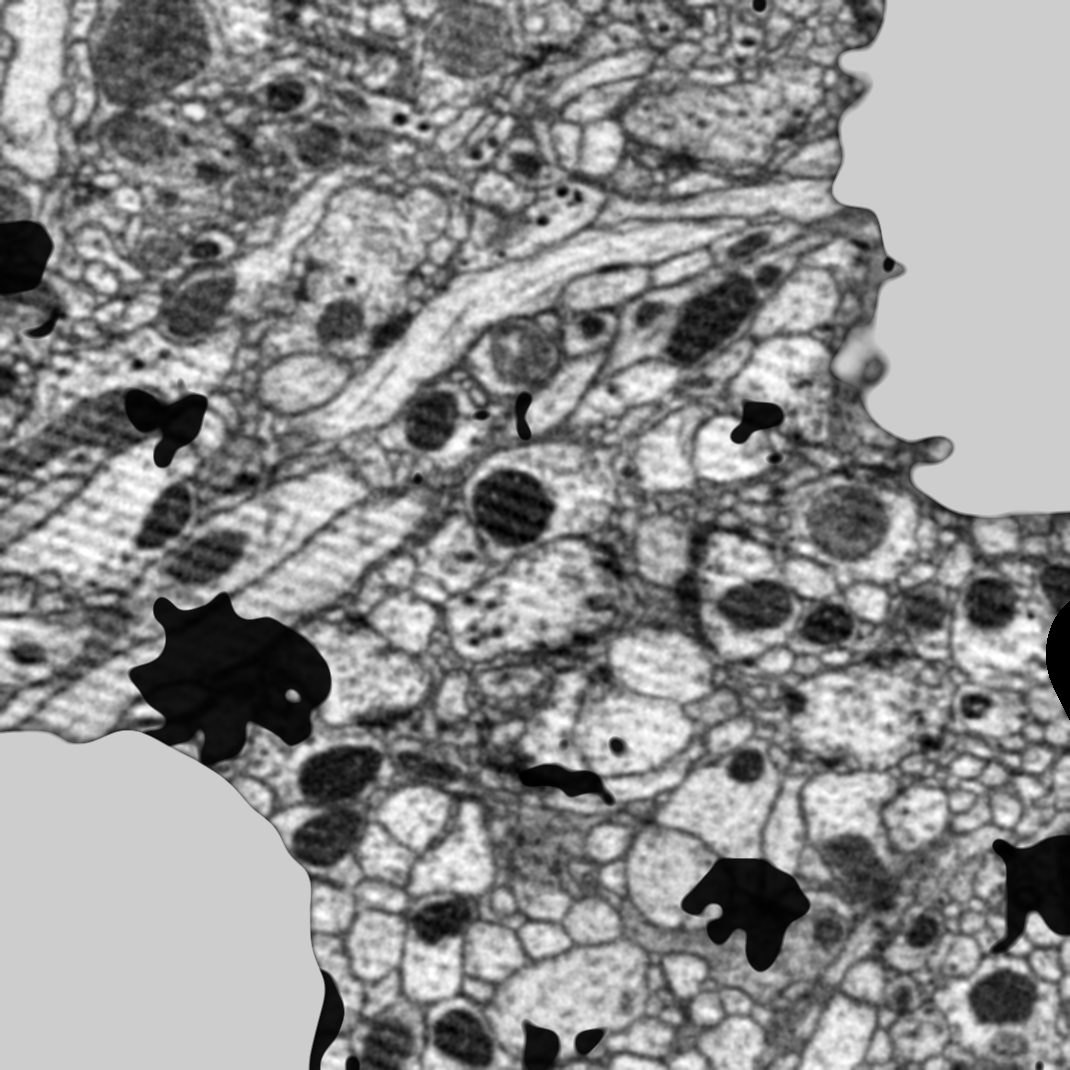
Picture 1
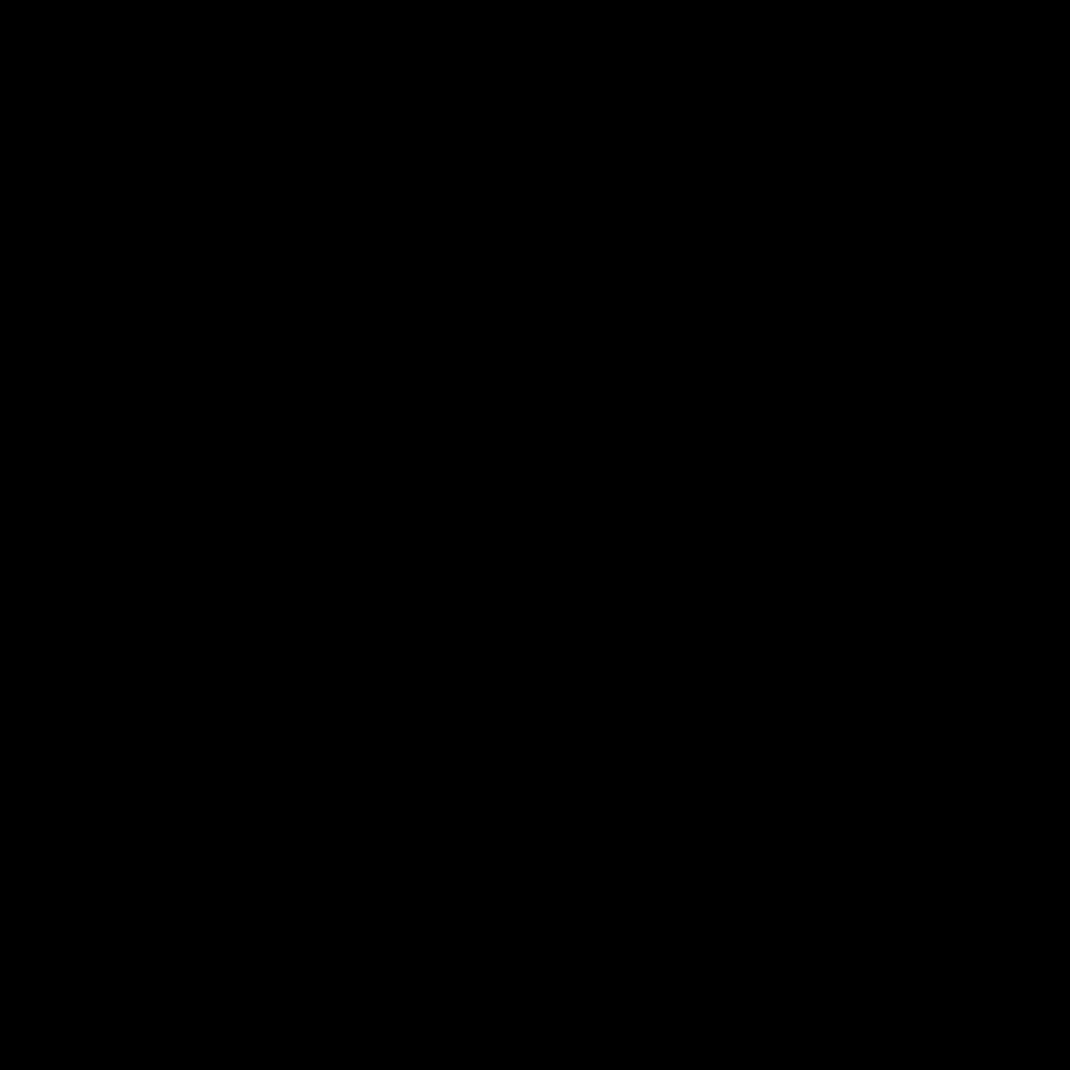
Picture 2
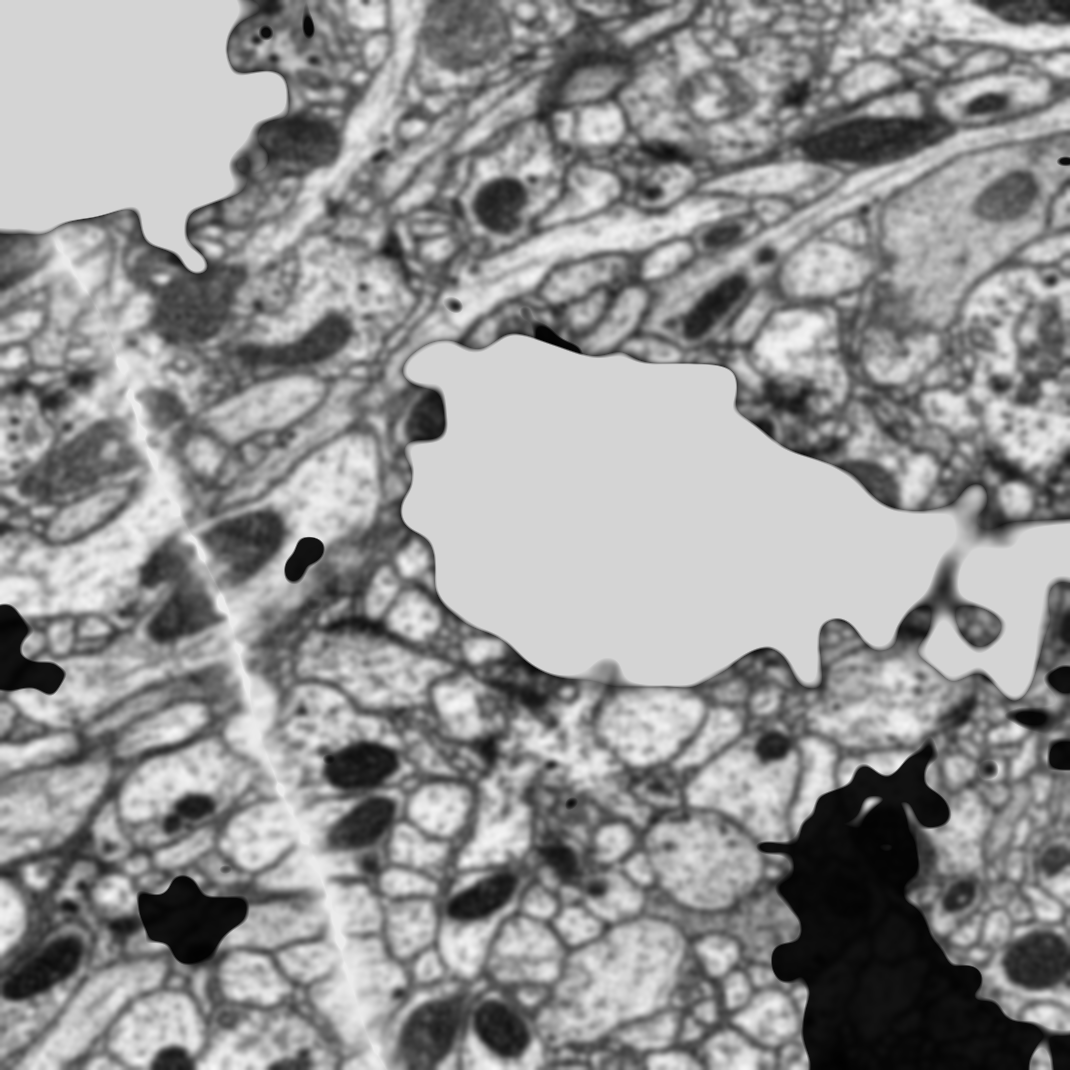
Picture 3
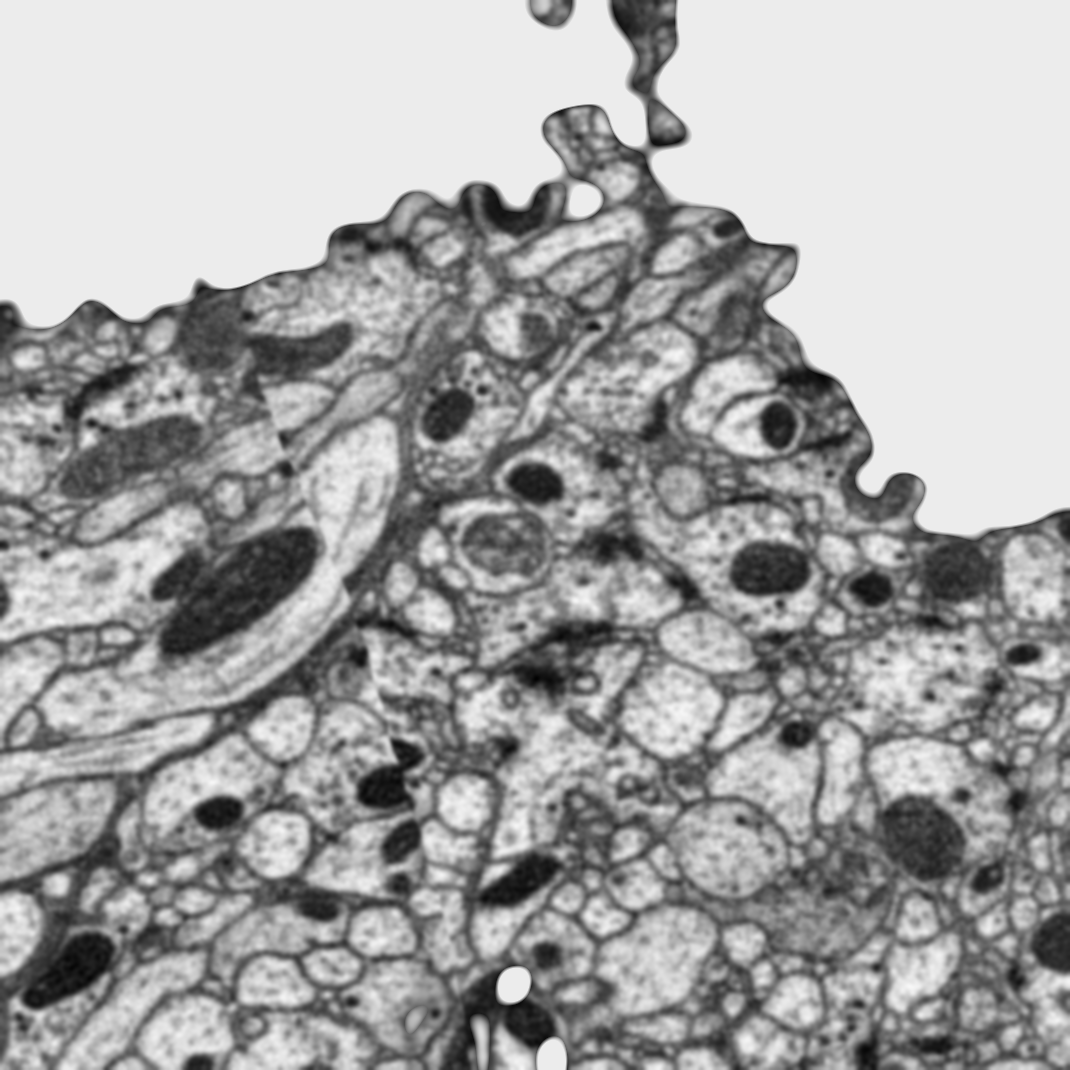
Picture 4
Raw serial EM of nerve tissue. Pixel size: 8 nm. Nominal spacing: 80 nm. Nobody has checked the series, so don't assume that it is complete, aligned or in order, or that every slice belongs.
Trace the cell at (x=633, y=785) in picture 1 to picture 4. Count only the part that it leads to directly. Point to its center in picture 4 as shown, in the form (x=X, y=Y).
(x=745, y=713)

